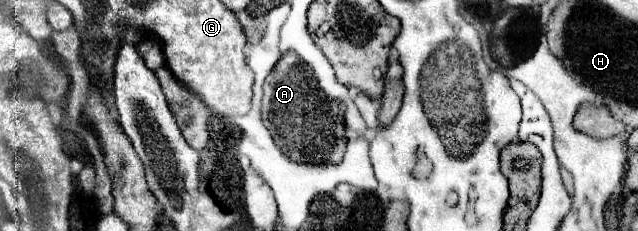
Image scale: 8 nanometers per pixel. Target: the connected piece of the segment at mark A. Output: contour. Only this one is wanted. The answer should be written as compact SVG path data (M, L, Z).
M294 52L284 54L264 82L262 120L272 132L274 142L292 160L338 164L344 158L348 146L344 136L344 104L324 96L312 70Z

